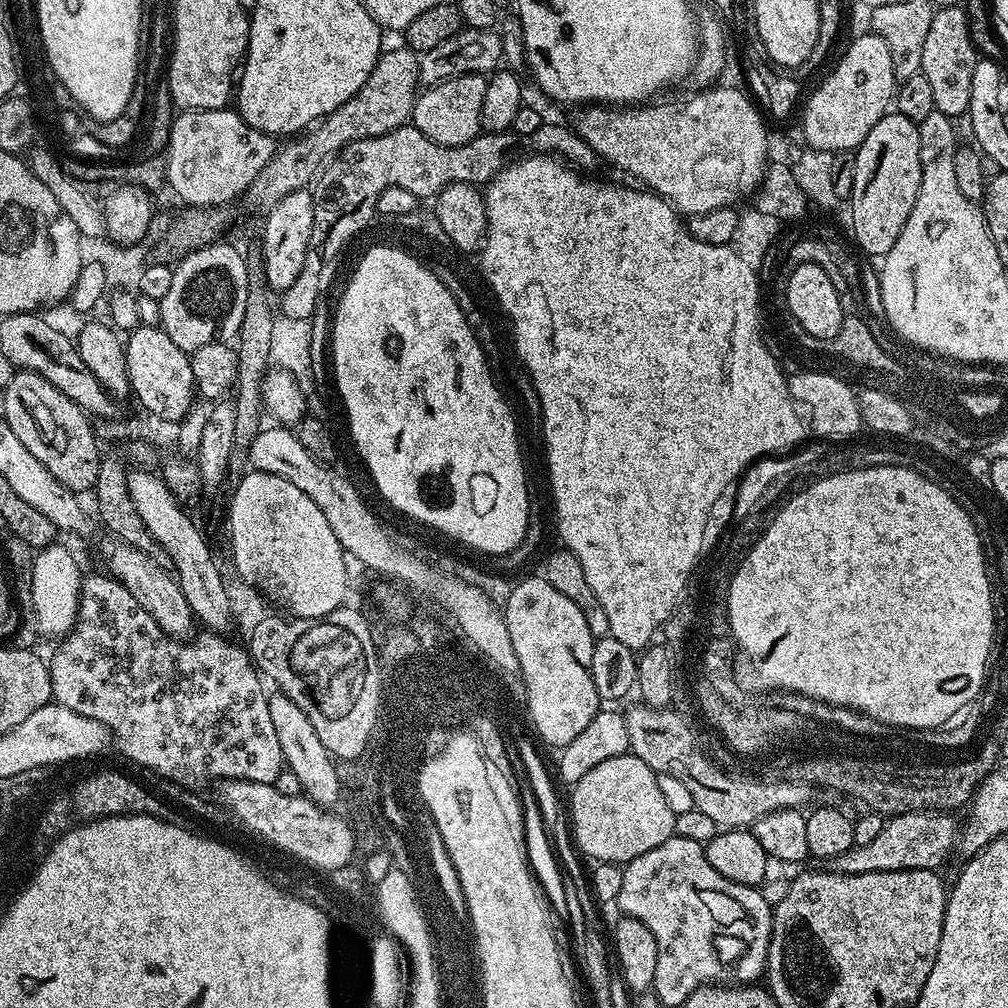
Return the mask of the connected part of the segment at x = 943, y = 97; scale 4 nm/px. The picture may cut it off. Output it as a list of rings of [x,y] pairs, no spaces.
[[[963,7],[936,8],[932,13],[930,30],[922,46],[920,72],[930,81],[937,112],[953,118],[963,117],[970,106],[970,82],[974,82],[974,66],[978,59],[972,32],[968,29],[968,16]]]

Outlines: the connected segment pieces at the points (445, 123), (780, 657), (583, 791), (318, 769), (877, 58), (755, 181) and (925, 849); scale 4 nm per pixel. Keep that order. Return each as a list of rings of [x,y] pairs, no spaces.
[[[480,74],[455,76],[441,84],[425,87],[412,107],[411,127],[417,128],[430,142],[442,146],[462,146],[481,135],[482,101],[486,95],[487,79]]]
[[[882,468],[880,471],[853,473],[852,476],[836,476],[836,480],[826,480],[822,476],[820,478],[824,484],[816,484],[816,488],[812,488],[812,492],[804,492],[804,496],[800,496],[800,500],[795,500],[790,496],[780,507],[783,515],[776,520],[770,532],[766,532],[764,540],[757,545],[752,544],[746,552],[743,553],[740,569],[732,576],[732,581],[726,584],[728,590],[728,624],[731,637],[738,649],[739,655],[748,659],[748,664],[752,667],[752,672],[756,675],[756,680],[764,688],[781,688],[781,693],[800,693],[808,696],[810,699],[820,701],[822,703],[836,705],[839,708],[852,708],[855,711],[865,711],[872,713],[877,721],[890,726],[904,726],[907,730],[914,728],[924,728],[924,730],[943,729],[951,716],[959,717],[981,695],[982,685],[980,684],[981,672],[983,672],[984,655],[988,651],[988,639],[992,631],[992,623],[997,620],[998,615],[989,608],[988,604],[988,587],[984,581],[983,564],[980,564],[980,550],[977,547],[976,533],[972,530],[968,518],[944,495],[938,488],[932,487],[927,480],[920,479],[912,472],[896,471],[892,468]]]
[[[625,754],[594,766],[577,784],[571,785],[571,835],[575,847],[592,862],[628,864],[638,854],[662,846],[677,831],[676,816],[660,789],[661,777],[642,758]]]
[[[280,690],[269,695],[268,705],[270,719],[274,721],[274,731],[278,733],[278,746],[282,746],[287,771],[298,774],[301,793],[319,806],[339,805],[342,793],[341,773],[338,771],[337,761],[328,753],[326,746],[317,743],[310,718],[306,718],[304,711]]]
[[[867,34],[860,36],[844,52],[844,57],[836,64],[836,69],[817,86],[804,108],[804,137],[807,147],[816,148],[818,151],[852,152],[859,148],[866,134],[878,126],[878,122],[890,111],[893,103],[898,81],[894,62],[890,58],[890,46],[880,36]]]
[[[730,86],[716,87],[700,90],[704,92],[686,97],[681,104],[652,102],[647,106],[589,105],[574,121],[574,127],[599,159],[605,159],[614,167],[621,168],[626,175],[641,180],[636,182],[668,201],[677,213],[685,217],[706,214],[715,208],[735,205],[735,200],[743,196],[751,197],[764,181],[766,165],[770,160],[770,129],[764,125],[765,117],[753,97]]]
[[[944,810],[904,812],[901,816],[885,819],[882,831],[866,846],[853,844],[846,854],[838,854],[830,862],[831,871],[842,874],[893,872],[894,870],[939,869],[958,844],[958,823],[955,815]]]

